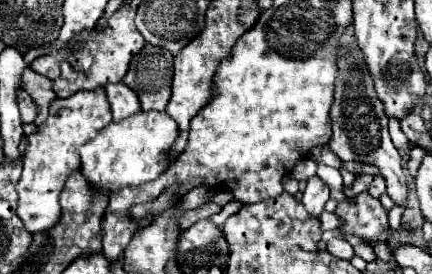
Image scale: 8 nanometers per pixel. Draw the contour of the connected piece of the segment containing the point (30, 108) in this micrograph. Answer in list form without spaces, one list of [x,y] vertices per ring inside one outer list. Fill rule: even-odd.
[[[20,89],[18,105],[20,105],[22,121],[24,121],[24,123],[34,123],[36,115],[38,115],[38,105],[36,105],[36,101],[34,101],[34,99],[24,91],[24,89]]]

